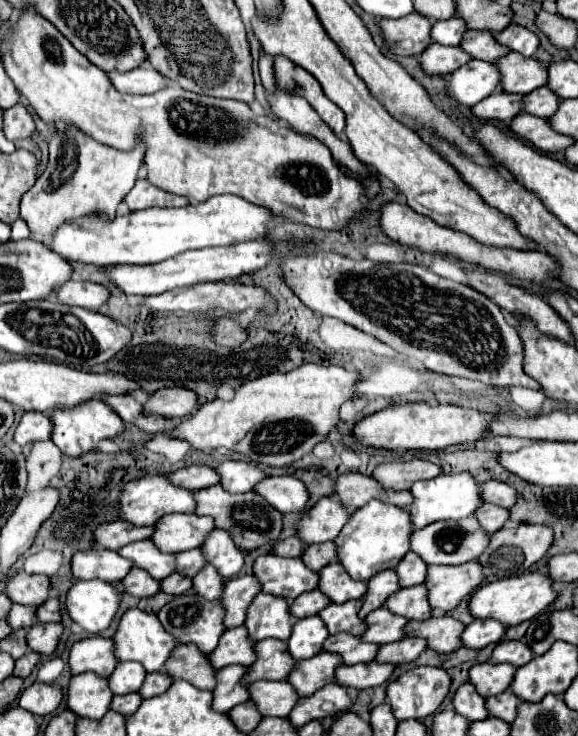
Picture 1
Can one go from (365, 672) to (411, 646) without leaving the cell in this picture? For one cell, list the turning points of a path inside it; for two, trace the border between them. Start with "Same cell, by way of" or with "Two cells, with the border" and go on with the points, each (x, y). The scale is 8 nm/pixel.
Two cells, with the border (375, 660), (377, 661), (377, 663), (388, 663), (396, 666)

